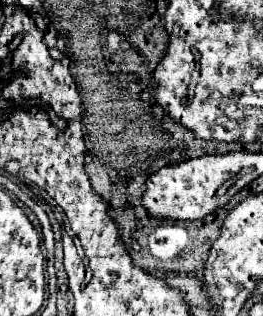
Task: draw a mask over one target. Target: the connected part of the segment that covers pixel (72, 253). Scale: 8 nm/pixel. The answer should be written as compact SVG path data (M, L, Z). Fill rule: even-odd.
M64 233L64 267L70 279L70 285L82 285L84 281L84 263L78 257L78 251L68 233Z

